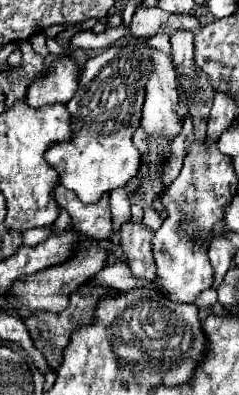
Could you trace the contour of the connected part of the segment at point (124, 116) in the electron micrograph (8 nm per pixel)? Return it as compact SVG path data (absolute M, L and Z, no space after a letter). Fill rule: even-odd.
M159 33L147 41L129 37L85 63L79 89L67 103L73 119L73 137L71 141L57 143L47 151L47 163L59 173L59 183L75 191L83 203L97 203L105 193L123 187L129 177L139 173L141 157L131 135L141 119L147 73L151 73L151 67L147 65L147 45L171 53L169 37Z

